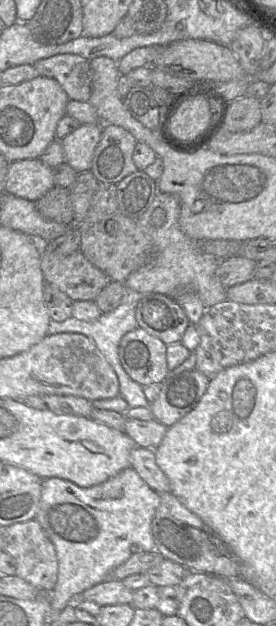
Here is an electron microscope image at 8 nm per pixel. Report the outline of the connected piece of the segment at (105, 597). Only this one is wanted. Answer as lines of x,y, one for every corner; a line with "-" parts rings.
107,580
82,592
76,602
89,601
101,607
117,604
131,605
133,592
125,587
121,580

